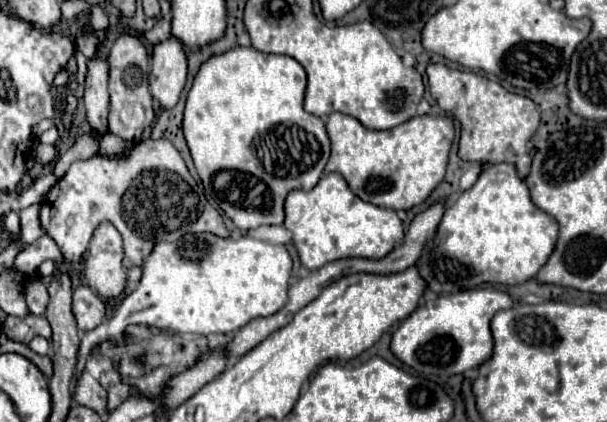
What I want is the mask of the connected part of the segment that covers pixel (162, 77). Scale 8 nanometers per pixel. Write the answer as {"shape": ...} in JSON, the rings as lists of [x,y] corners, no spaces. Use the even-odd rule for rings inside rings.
{"shape":[[[169,37],[153,47],[149,89],[163,109],[173,109],[187,81],[187,57],[179,39]]]}

